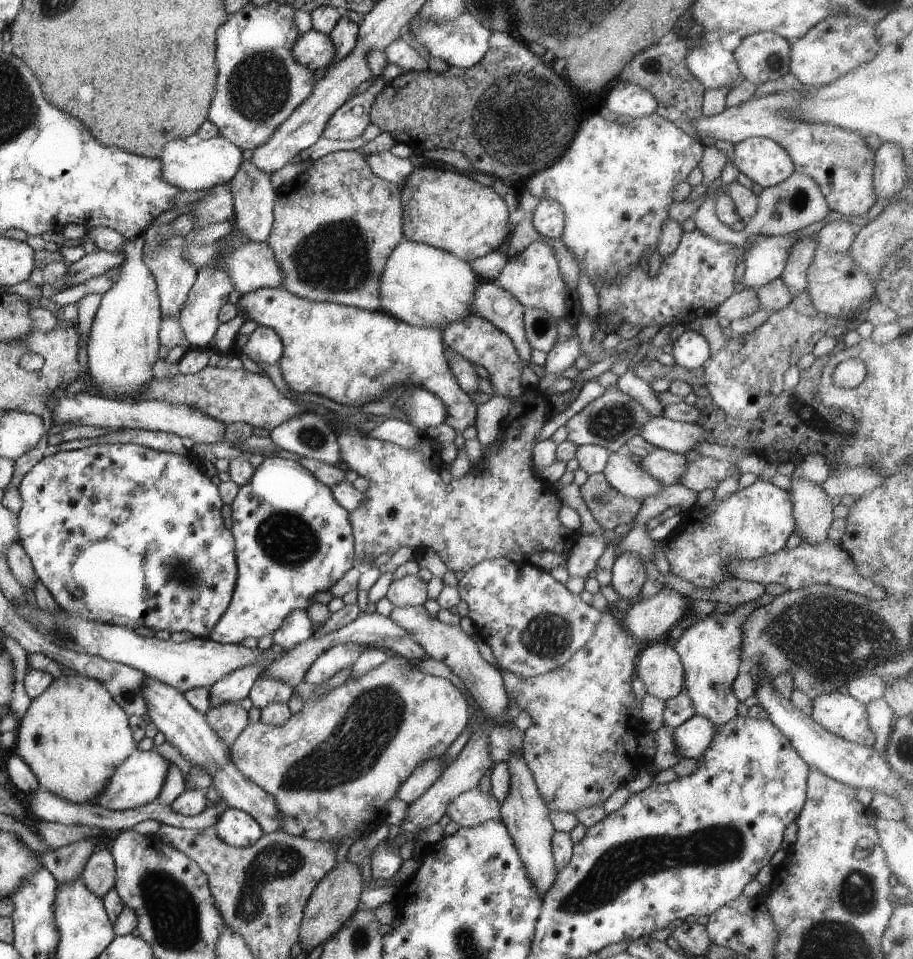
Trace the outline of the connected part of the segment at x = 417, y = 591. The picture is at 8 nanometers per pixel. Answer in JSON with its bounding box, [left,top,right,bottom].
[384,574,427,607]

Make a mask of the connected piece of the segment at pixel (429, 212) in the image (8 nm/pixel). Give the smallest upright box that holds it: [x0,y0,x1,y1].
[400,167,511,262]

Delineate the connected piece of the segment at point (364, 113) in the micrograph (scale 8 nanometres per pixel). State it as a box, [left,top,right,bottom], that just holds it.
[321,75,386,141]

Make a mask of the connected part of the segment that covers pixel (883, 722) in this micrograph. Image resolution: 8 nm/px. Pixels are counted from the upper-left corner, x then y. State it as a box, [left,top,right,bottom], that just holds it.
[865,697,895,755]

